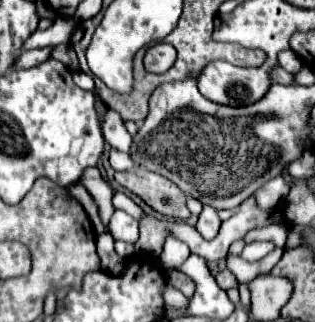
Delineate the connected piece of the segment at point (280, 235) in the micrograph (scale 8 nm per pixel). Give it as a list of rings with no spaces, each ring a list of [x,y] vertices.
[[[270,224],[270,226],[264,226],[264,228],[250,230],[250,232],[248,232],[248,242],[270,240],[270,242],[274,242],[278,248],[284,248],[286,234],[288,234],[288,228],[284,228],[284,226],[276,226],[276,224]]]

